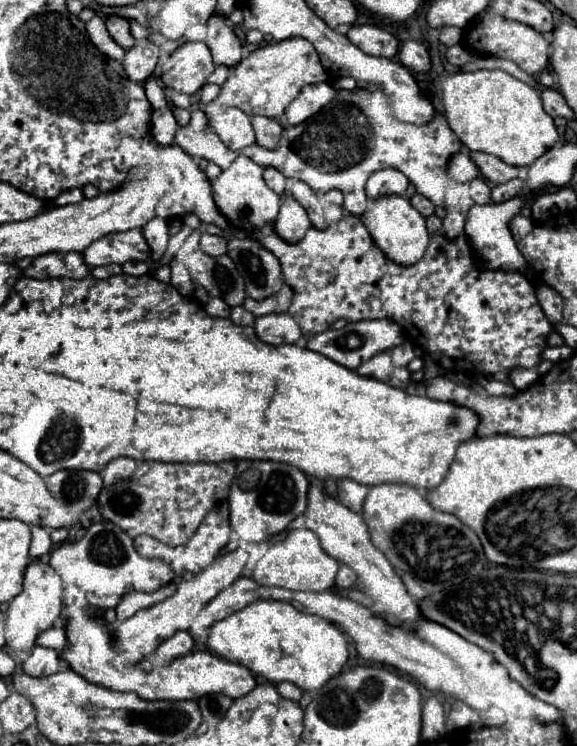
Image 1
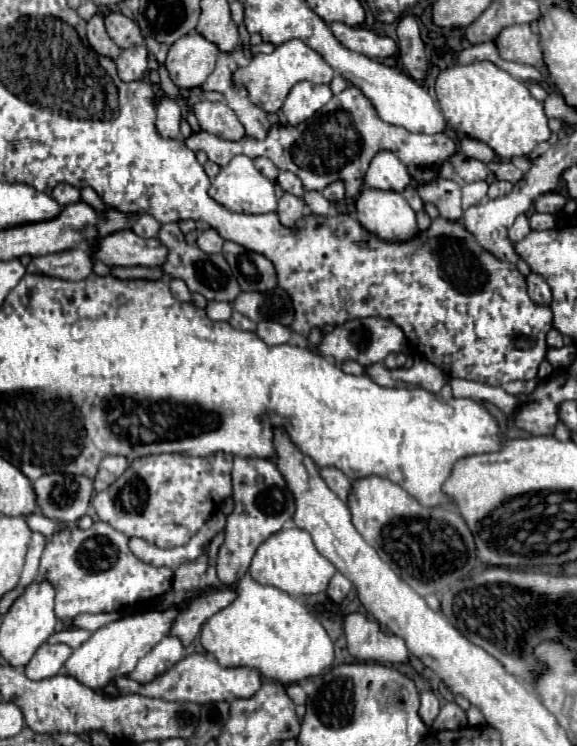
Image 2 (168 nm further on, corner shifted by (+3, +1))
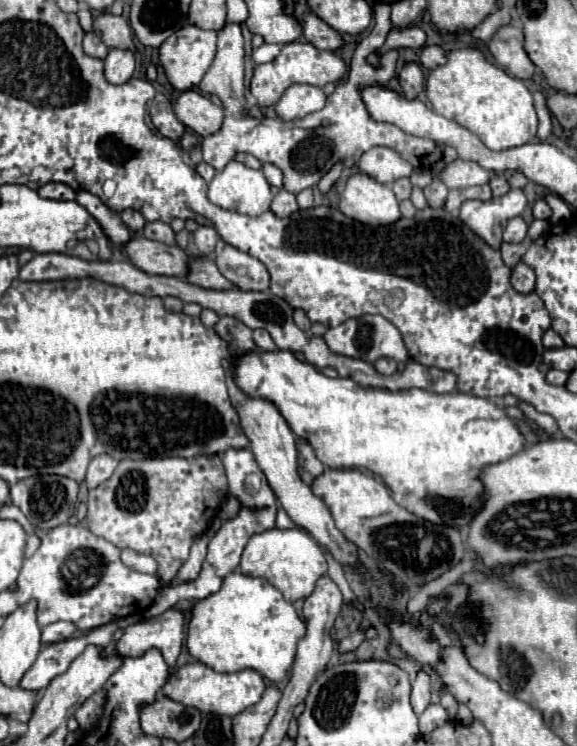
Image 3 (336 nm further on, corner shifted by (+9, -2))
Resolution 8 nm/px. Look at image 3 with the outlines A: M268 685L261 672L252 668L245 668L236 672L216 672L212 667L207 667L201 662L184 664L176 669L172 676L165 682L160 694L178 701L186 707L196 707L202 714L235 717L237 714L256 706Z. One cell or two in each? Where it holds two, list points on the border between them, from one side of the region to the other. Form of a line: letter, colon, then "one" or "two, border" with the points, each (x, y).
A: one

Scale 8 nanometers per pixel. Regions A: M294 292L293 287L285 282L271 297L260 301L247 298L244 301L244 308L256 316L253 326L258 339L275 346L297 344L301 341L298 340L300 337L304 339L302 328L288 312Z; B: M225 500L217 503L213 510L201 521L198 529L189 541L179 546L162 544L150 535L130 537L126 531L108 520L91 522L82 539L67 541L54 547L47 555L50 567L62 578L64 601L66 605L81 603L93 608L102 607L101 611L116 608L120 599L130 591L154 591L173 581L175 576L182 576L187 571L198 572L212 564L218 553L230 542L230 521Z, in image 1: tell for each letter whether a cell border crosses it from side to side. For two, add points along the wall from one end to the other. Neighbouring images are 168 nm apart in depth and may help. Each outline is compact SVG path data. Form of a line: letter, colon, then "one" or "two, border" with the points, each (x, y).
A: two, border (287, 312), (267, 312), (256, 316)
B: two, border (134, 538), (135, 548), (143, 556), (161, 558), (176, 574)

